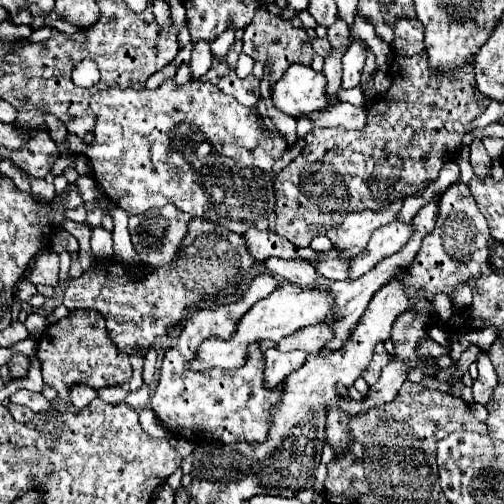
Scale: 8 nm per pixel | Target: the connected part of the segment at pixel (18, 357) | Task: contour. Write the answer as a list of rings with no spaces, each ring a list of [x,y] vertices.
[[[15,353],[9,361],[9,367],[11,367],[11,377],[17,379],[17,377],[27,377],[27,369],[31,365],[31,357],[29,355],[23,355],[23,353]]]

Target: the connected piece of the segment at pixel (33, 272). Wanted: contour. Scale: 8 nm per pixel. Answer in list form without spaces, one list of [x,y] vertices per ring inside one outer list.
[[[41,251],[41,255],[33,263],[33,267],[29,269],[27,279],[33,285],[43,283],[43,285],[57,287],[57,273],[59,273],[59,255],[53,251]]]

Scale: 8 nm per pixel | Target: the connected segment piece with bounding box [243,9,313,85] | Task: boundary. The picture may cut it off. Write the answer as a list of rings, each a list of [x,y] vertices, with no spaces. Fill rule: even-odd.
[[[257,9],[257,15],[253,17],[253,23],[249,27],[245,27],[243,53],[269,67],[271,85],[277,83],[277,79],[281,79],[281,75],[289,69],[291,63],[297,63],[297,61],[311,63],[311,59],[313,59],[311,37],[307,35],[307,31],[301,29],[301,27],[293,27],[291,21],[283,19],[281,15],[273,15],[267,9]]]

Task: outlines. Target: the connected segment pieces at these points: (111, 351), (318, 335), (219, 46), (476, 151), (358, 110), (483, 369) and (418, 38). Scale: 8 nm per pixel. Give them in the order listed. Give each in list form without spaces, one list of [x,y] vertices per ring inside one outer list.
[[[75,309],[69,317],[49,325],[37,341],[37,357],[41,361],[45,385],[57,389],[57,399],[61,403],[67,403],[69,389],[75,383],[103,389],[111,385],[121,385],[133,375],[129,355],[117,351],[117,345],[109,339],[105,317],[93,309]]]
[[[303,327],[301,331],[295,331],[293,335],[281,339],[277,343],[277,349],[281,351],[301,349],[305,353],[313,353],[323,349],[331,337],[333,337],[333,329],[329,327]]]
[[[229,29],[227,33],[219,35],[219,37],[211,43],[211,53],[213,53],[215,57],[219,57],[219,59],[225,59],[225,57],[227,57],[229,47],[233,45],[233,41],[235,41],[235,31],[233,31],[233,29]]]
[[[473,137],[469,149],[471,149],[471,165],[473,165],[473,169],[475,169],[475,175],[477,175],[477,177],[487,177],[487,175],[489,175],[491,157],[487,155],[481,139],[479,139],[479,137]]]
[[[335,103],[313,115],[307,115],[313,121],[313,127],[343,127],[343,129],[363,129],[367,113],[363,107],[349,103]]]
[[[485,351],[479,353],[477,367],[479,367],[479,377],[473,383],[473,399],[481,405],[487,405],[487,401],[497,385],[497,375],[495,375],[495,369],[493,369]]]
[[[399,19],[397,27],[395,27],[393,49],[401,55],[417,55],[425,49],[423,35],[425,35],[425,27],[421,27],[421,21]]]

